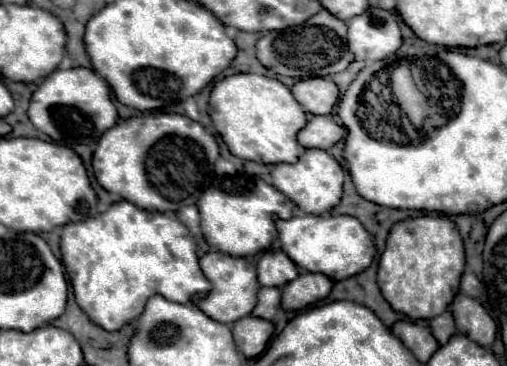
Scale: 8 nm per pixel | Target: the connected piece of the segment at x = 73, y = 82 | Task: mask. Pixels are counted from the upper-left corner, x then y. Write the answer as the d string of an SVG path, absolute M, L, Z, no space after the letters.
M89 68L55 70L33 92L27 114L29 114L31 124L39 132L51 136L55 142L69 144L69 146L97 144L99 136L107 132L109 128L113 128L119 120L119 114L111 102L111 90L107 82Z

